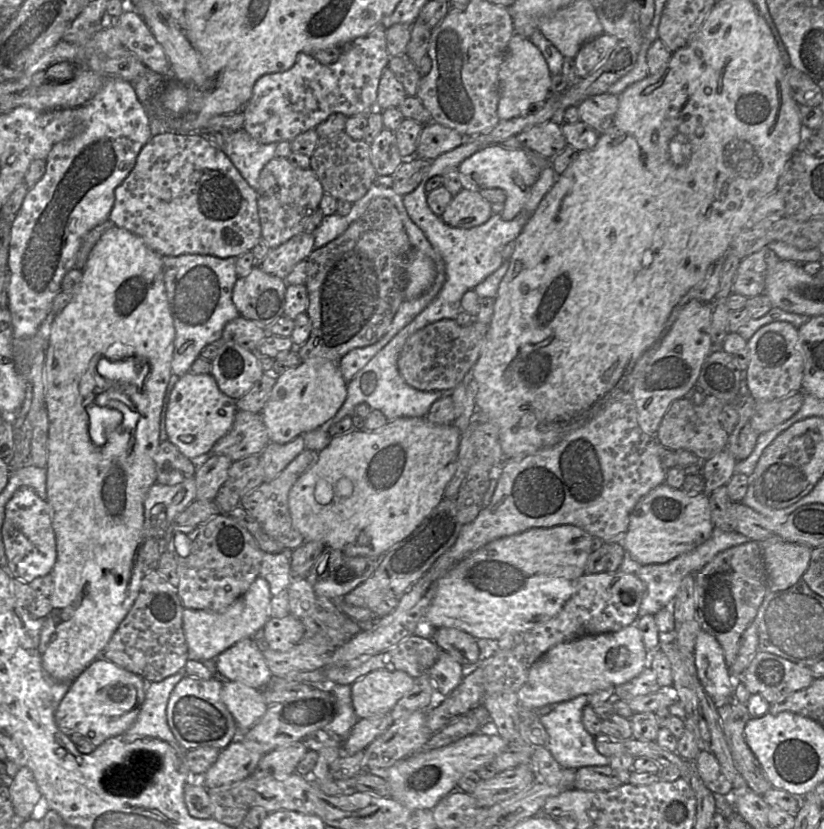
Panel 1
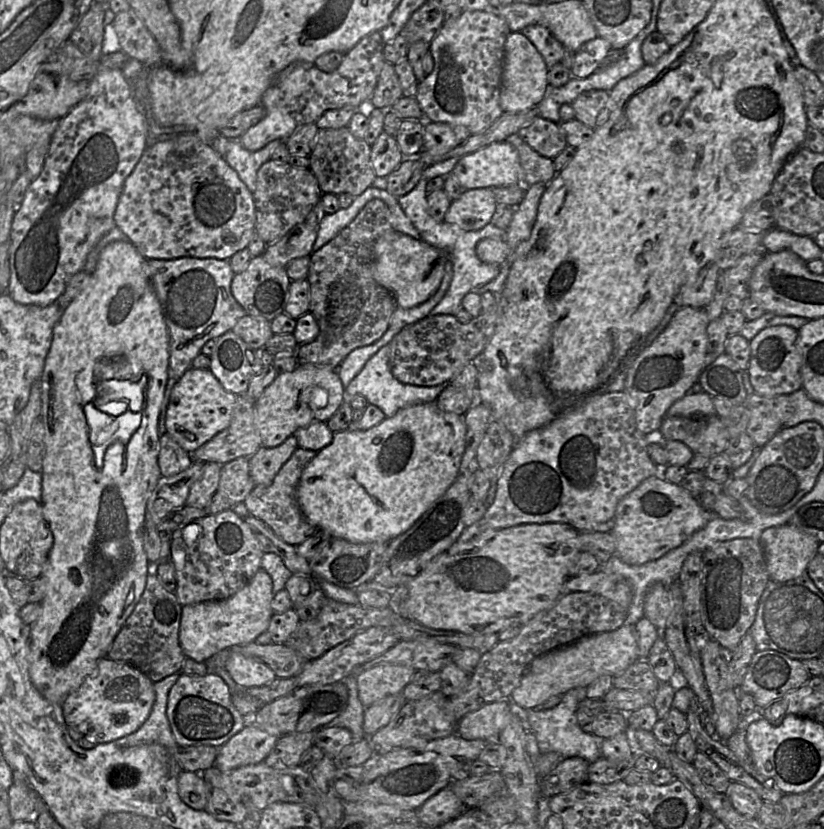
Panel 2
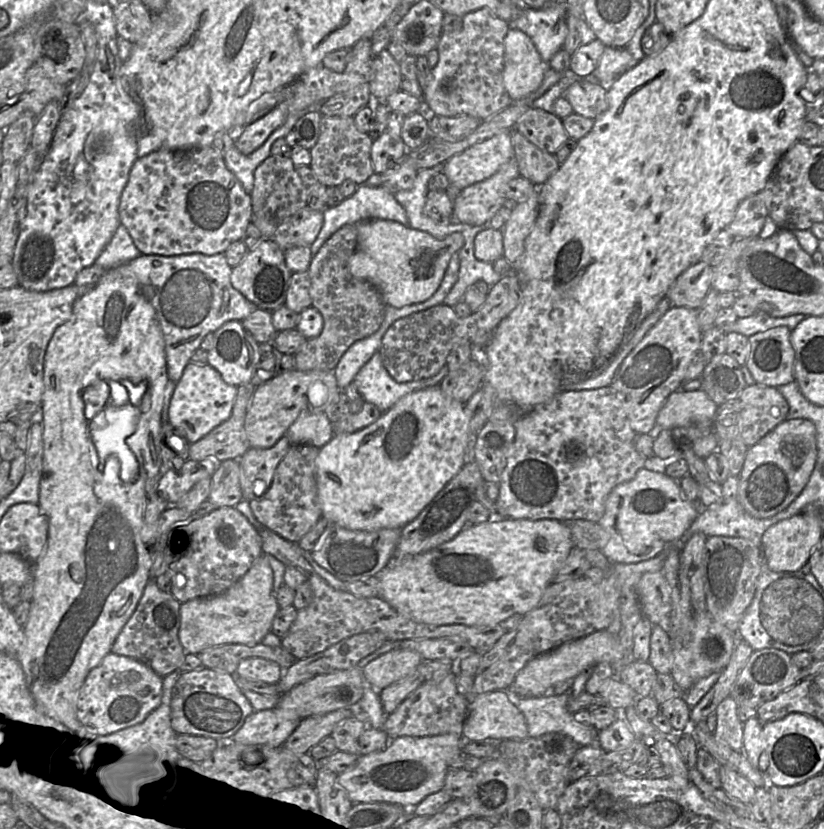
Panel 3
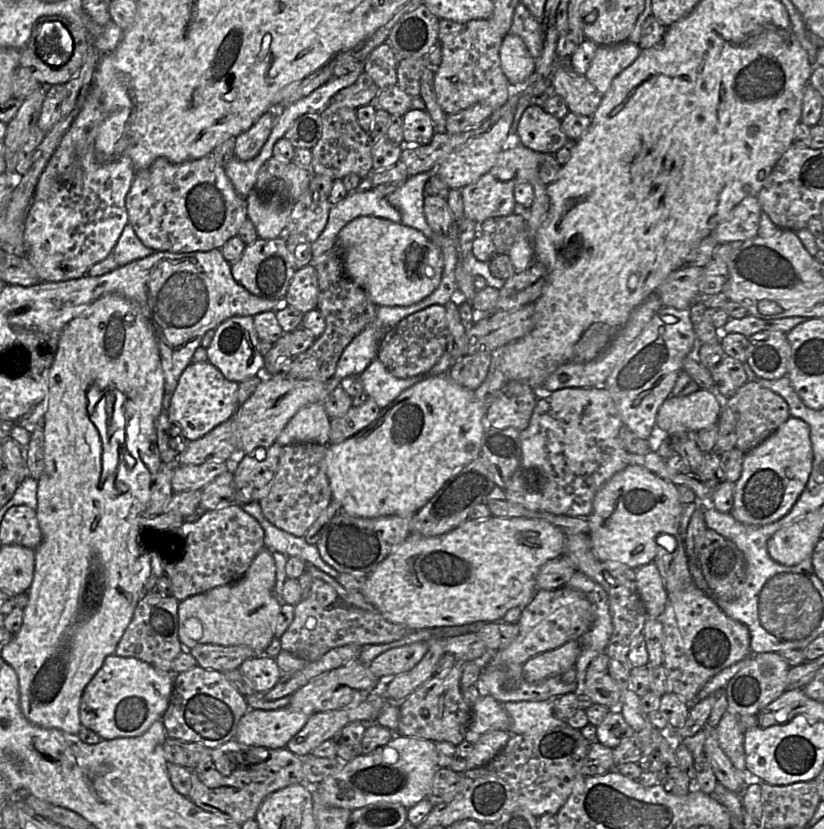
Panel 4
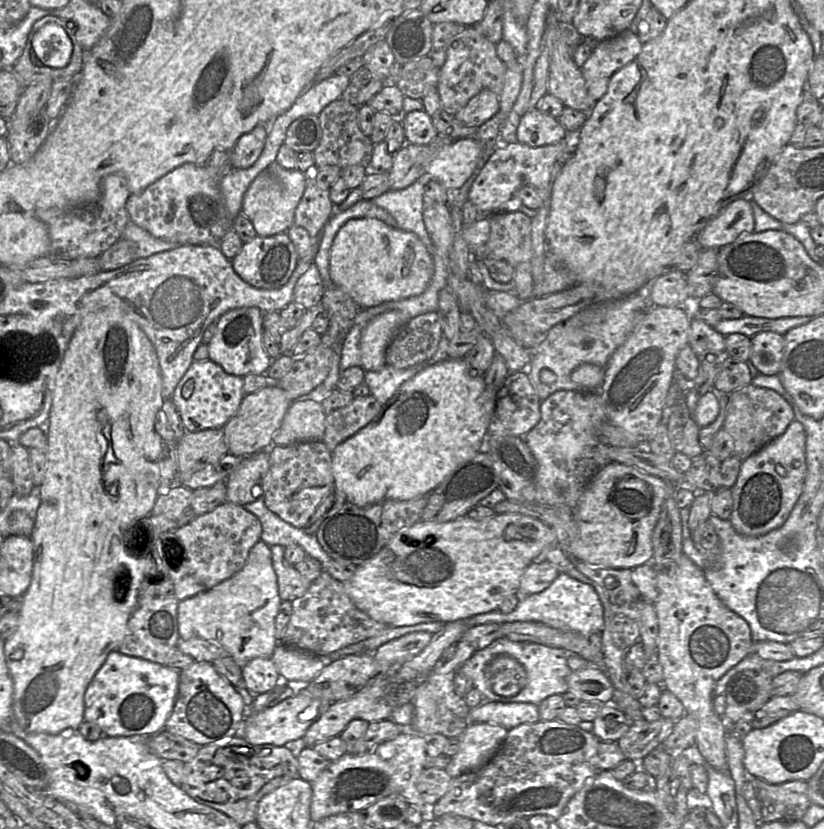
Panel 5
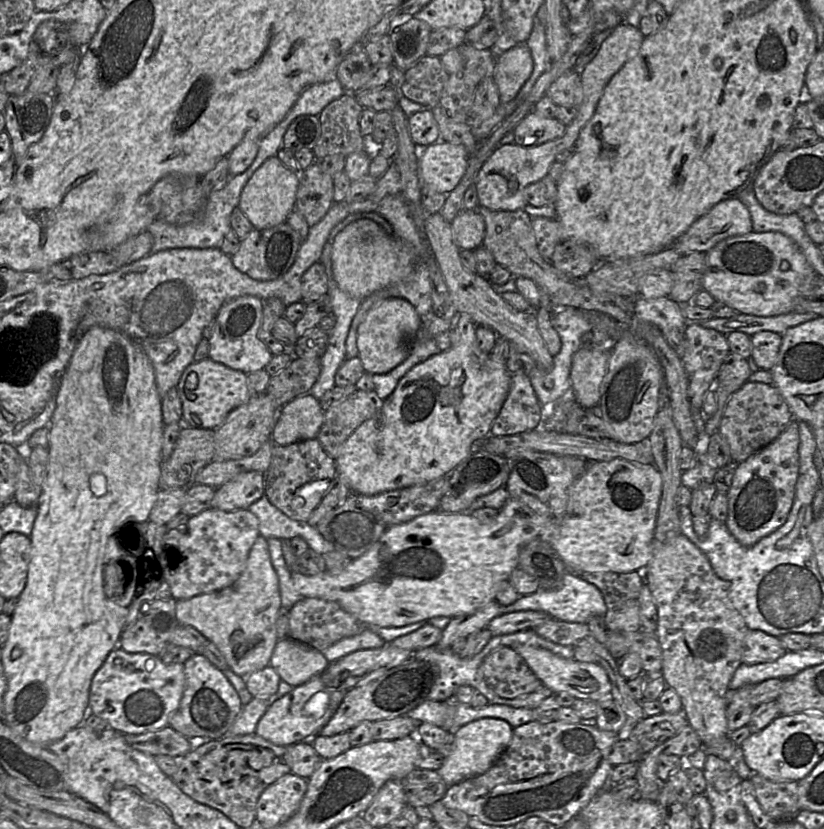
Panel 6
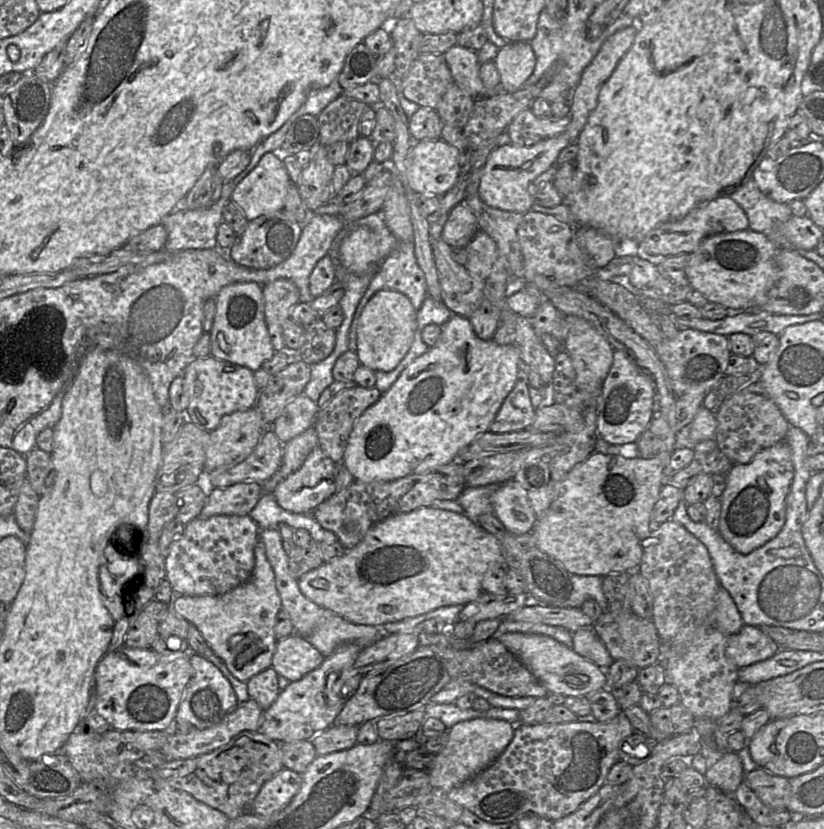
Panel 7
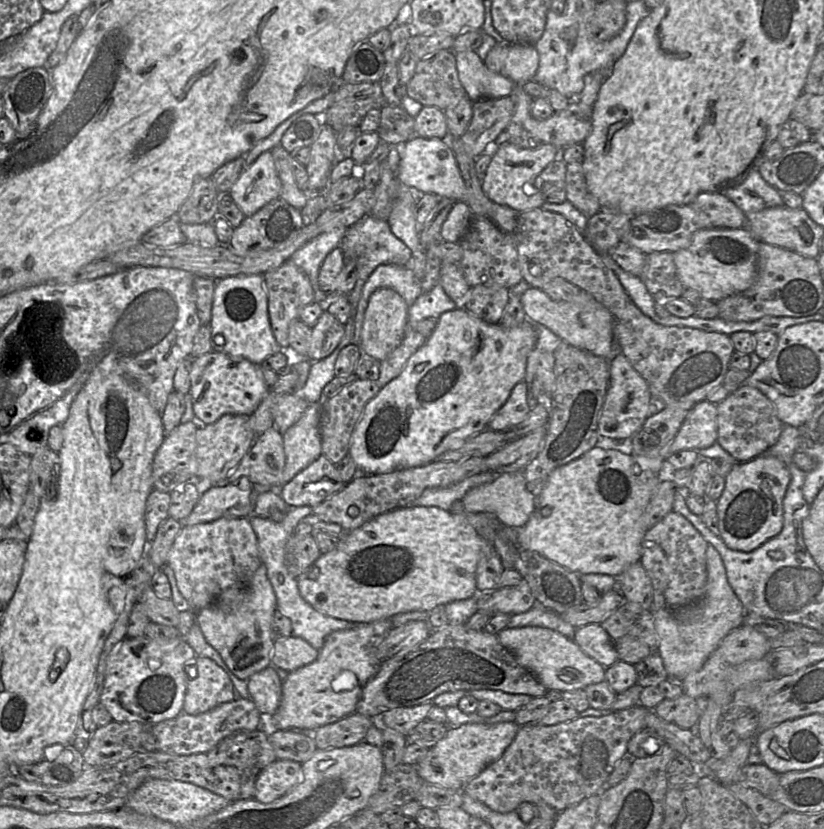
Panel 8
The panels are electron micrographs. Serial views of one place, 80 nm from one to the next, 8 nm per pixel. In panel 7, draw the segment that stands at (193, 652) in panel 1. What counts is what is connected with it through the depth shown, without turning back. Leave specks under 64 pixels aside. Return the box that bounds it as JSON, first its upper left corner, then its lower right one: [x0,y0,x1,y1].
[172,539,282,682]

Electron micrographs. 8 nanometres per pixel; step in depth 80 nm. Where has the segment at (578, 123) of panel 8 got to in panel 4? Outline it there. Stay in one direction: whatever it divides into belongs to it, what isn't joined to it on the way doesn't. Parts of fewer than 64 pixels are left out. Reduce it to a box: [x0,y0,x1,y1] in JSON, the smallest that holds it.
[516,103,568,154]

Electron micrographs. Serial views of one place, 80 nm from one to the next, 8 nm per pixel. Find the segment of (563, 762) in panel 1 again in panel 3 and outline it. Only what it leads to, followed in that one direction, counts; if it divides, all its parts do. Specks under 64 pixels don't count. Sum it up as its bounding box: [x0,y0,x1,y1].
[506,688,599,747]

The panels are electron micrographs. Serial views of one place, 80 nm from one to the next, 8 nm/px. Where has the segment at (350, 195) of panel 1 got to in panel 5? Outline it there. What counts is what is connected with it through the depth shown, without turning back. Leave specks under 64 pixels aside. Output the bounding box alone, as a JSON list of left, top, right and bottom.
[313,98,374,170]

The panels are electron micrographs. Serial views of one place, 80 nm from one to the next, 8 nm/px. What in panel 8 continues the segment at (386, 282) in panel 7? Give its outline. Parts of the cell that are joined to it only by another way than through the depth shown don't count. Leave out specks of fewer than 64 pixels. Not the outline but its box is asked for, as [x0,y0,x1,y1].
[350,265,423,347]

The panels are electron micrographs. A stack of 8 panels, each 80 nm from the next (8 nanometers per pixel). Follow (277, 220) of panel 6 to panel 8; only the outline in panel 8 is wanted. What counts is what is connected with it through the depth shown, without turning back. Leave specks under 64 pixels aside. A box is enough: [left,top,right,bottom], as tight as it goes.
[229,151,281,217]

